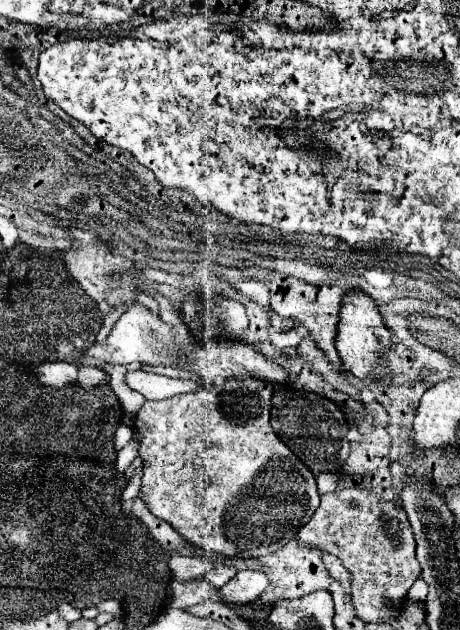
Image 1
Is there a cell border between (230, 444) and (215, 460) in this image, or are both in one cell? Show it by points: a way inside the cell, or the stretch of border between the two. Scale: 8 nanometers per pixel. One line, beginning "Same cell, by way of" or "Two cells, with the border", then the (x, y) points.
Same cell, by way of (224, 454)

